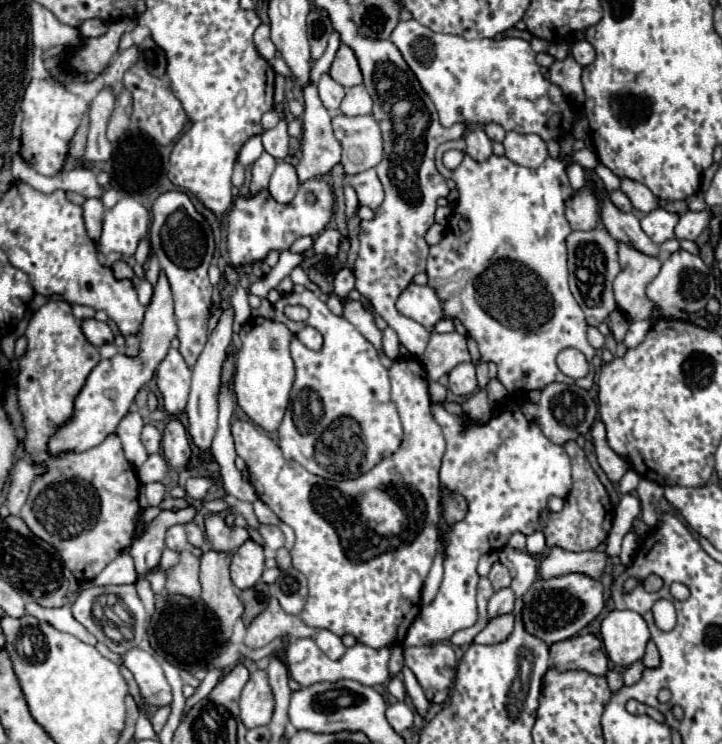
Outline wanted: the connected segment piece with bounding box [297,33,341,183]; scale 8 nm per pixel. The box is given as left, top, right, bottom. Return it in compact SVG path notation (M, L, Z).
M331 33L329 37L329 47L327 51L323 53L323 57L319 61L313 63L313 69L309 73L309 85L305 85L303 89L303 105L305 105L305 113L303 113L303 149L301 149L301 161L297 165L297 177L299 177L299 183L305 183L307 179L313 179L313 177L321 177L321 175L327 175L331 171L333 165L337 165L341 161L341 145L339 141L335 139L333 135L333 127L331 127L331 115L329 111L323 107L319 95L317 95L317 81L323 73L329 71L333 59L335 59L335 53L339 49L341 41L339 41L339 35L337 33Z

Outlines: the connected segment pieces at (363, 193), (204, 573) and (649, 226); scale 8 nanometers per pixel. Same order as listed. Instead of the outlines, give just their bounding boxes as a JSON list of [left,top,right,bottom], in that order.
[[345,169,385,209],[199,549,243,639],[641,209,679,243]]

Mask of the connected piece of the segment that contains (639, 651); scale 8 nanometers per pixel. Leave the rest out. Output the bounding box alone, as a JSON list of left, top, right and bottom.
[601,609,649,667]

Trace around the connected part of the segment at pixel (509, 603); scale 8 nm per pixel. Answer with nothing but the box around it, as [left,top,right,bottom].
[489,587,515,617]

